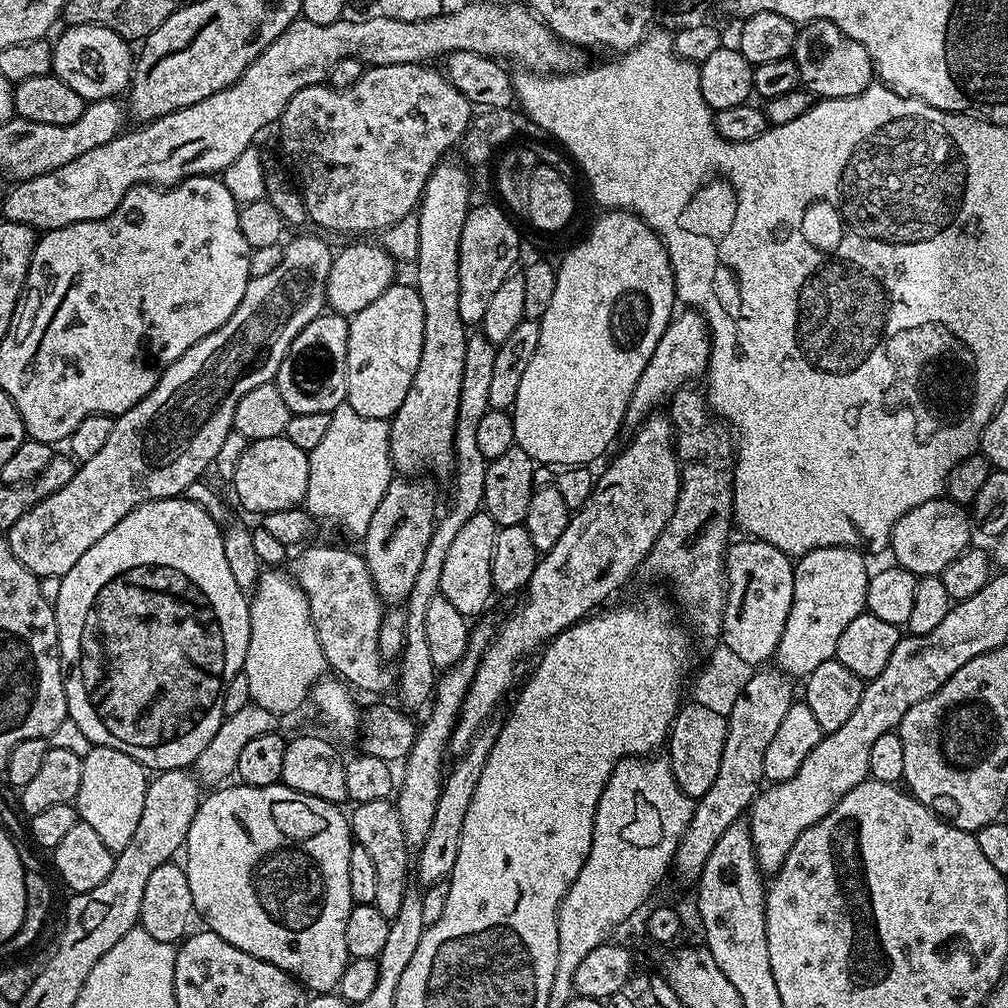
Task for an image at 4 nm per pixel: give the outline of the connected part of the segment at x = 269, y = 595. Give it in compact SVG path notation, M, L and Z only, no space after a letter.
M264 570L260 580L250 596L250 642L246 650L243 672L250 682L251 703L270 710L278 718L284 718L287 712L296 712L311 697L312 688L325 675L328 663L322 654L318 634L312 625L312 615L308 605L308 595L287 571Z

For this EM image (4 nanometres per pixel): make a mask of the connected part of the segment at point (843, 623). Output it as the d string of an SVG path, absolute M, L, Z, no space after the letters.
M819 548L813 552L799 557L794 567L794 598L790 606L790 618L786 618L786 630L782 630L782 642L778 642L774 660L779 671L787 672L789 677L806 678L822 662L833 659L838 646L838 638L842 638L842 630L854 622L866 611L866 590L868 589L868 577L870 567L866 561L865 553L855 548Z

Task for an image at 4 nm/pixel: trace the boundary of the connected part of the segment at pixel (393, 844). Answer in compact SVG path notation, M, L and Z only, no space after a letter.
M391 799L362 802L356 804L353 809L353 812L350 812L353 841L360 844L362 850L369 852L376 868L374 904L377 910L391 922L401 909L402 898L410 886L410 853L406 846L406 838L402 834L402 822L398 819L398 810Z

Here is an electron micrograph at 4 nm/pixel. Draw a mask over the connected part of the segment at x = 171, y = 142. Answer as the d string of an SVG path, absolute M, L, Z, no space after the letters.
M520 2L520 4L464 4L461 8L456 8L445 11L443 14L430 18L429 20L419 20L418 22L402 22L395 20L389 16L382 16L373 14L369 20L351 20L345 18L334 22L330 26L318 26L318 22L310 22L309 20L298 18L293 24L288 27L282 34L278 34L278 38L274 38L274 42L270 42L270 46L266 46L266 50L262 50L262 54L258 54L258 58L250 67L248 67L243 74L236 79L230 86L226 86L226 90L218 90L218 94L210 94L210 98L202 98L202 102L194 102L194 106L186 106L182 110L174 110L170 114L166 114L162 118L152 120L150 123L137 127L137 132L128 132L129 130L121 131L120 135L115 136L110 142L106 142L106 146L98 146L95 150L90 150L86 154L82 154L82 158L74 158L74 162L66 162L66 166L58 166L58 170L50 170L50 174L42 174L33 180L21 180L11 185L12 189L8 192L8 197L4 200L3 219L10 222L18 222L30 226L33 230L51 230L54 228L61 228L62 226L70 226L78 222L90 222L91 220L101 220L110 214L114 214L114 210L122 202L122 198L126 198L126 194L132 189L139 186L139 184L151 184L153 186L171 186L173 184L180 184L183 180L188 180L192 176L210 176L213 174L223 173L226 166L230 166L230 162L234 162L234 158L238 158L238 154L242 154L242 150L253 147L256 135L263 130L267 124L275 125L279 121L280 116L286 110L286 106L290 102L290 98L294 98L294 94L298 94L298 90L309 88L315 84L325 83L331 77L332 68L343 60L359 60L364 66L390 66L391 64L424 64L425 62L432 62L435 56L439 58L446 58L451 52L473 52L474 54L482 54L483 56L493 57L501 62L509 62L513 60L514 63L520 64L521 69L538 72L542 76L551 76L553 74L567 74L570 72L579 72L585 67L586 56L585 49L578 48L574 44L567 44L564 40L559 40L557 36L552 33L549 28L544 25L543 20L528 7L527 3Z

